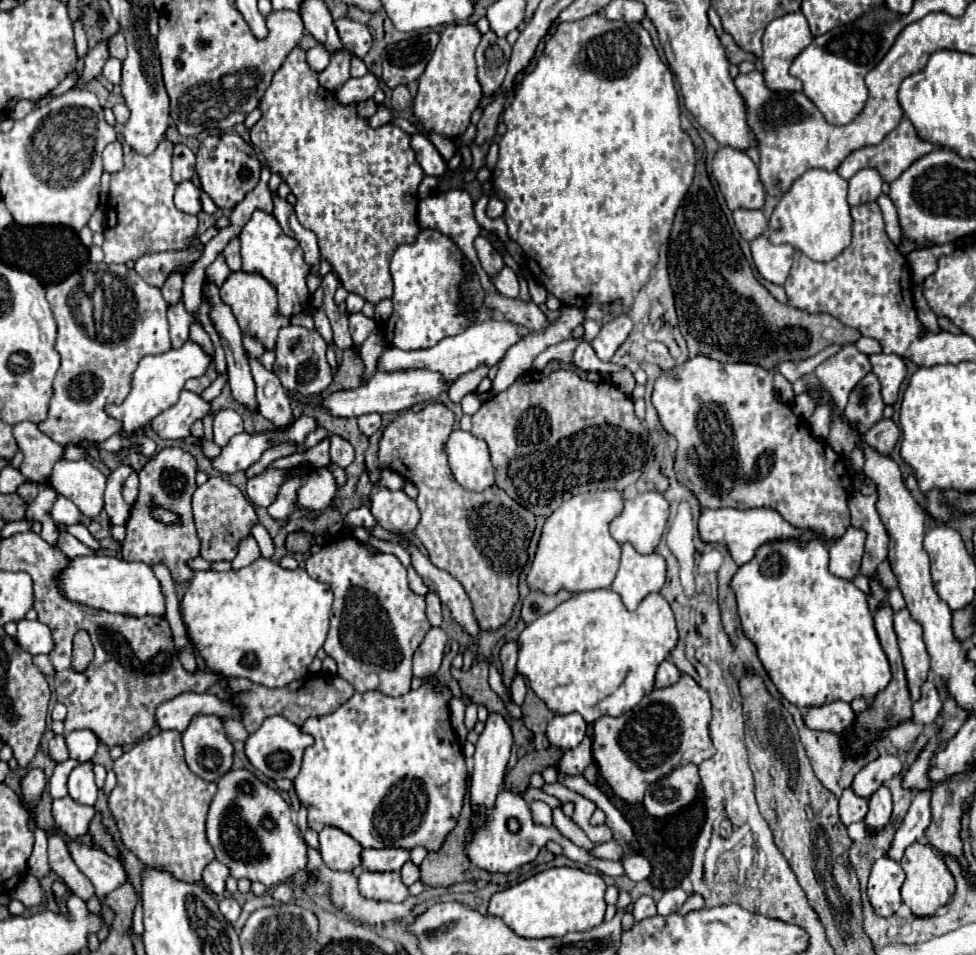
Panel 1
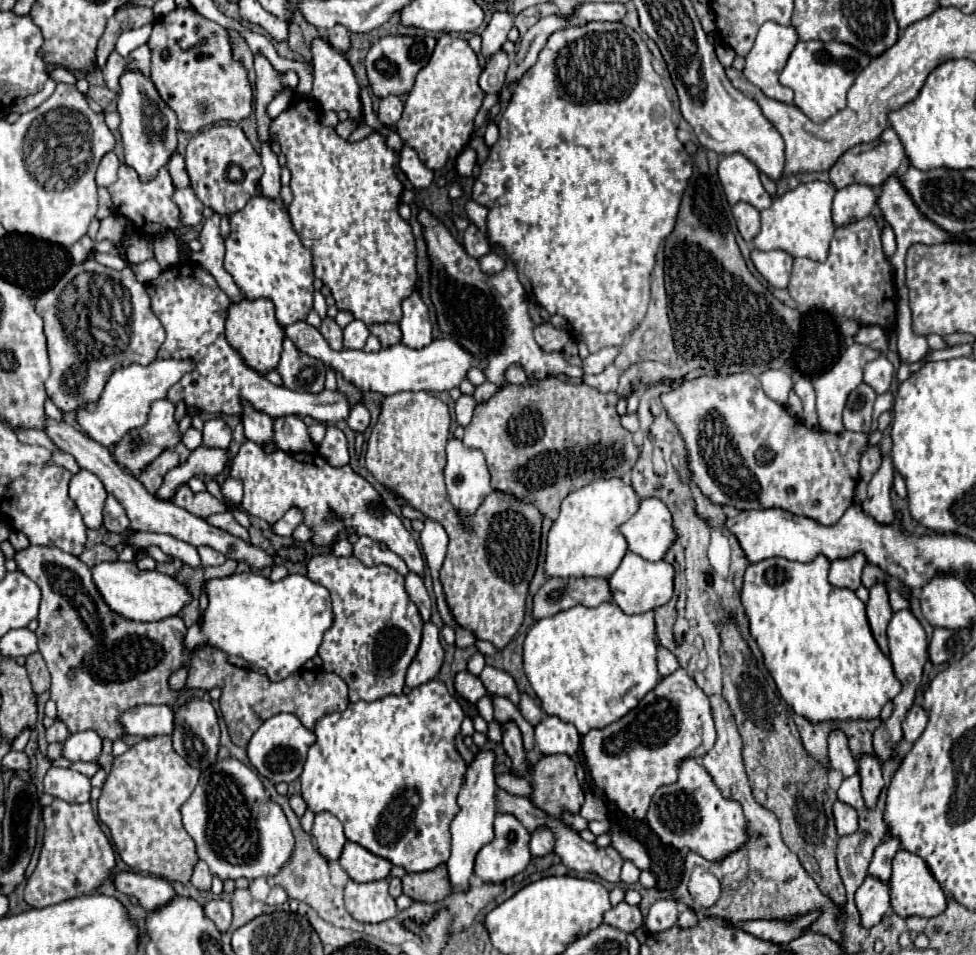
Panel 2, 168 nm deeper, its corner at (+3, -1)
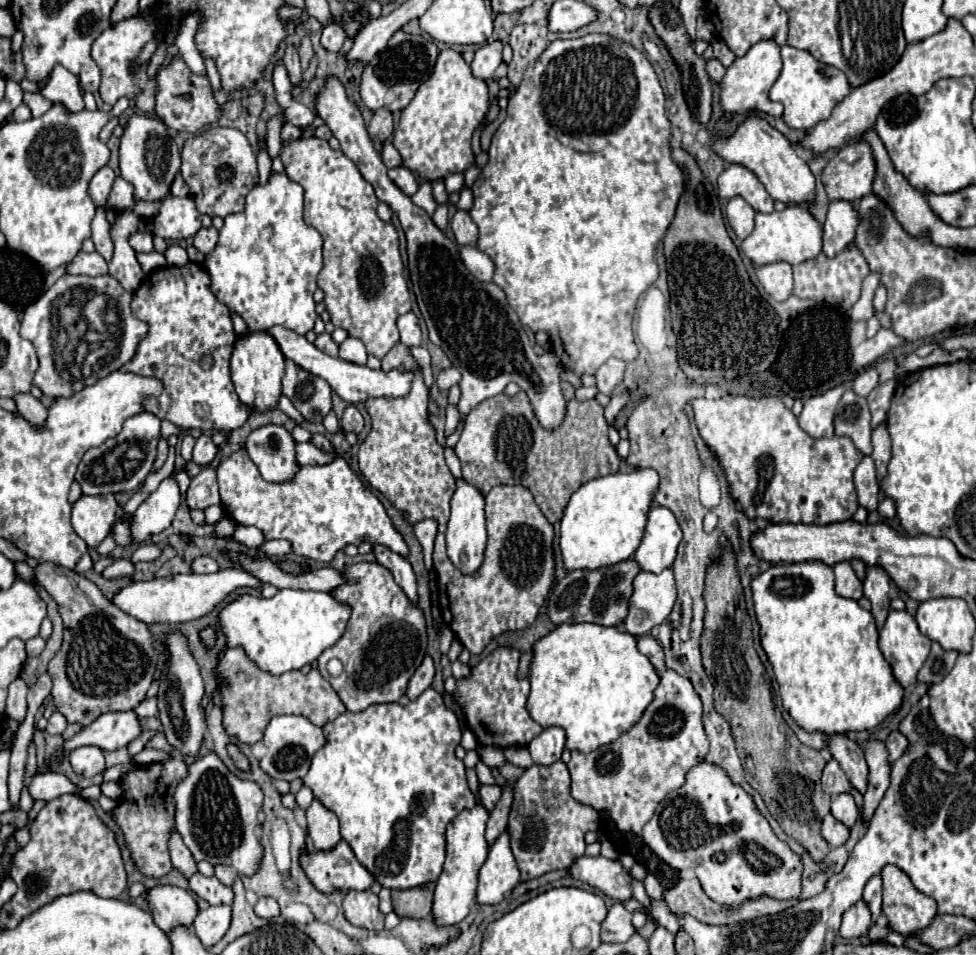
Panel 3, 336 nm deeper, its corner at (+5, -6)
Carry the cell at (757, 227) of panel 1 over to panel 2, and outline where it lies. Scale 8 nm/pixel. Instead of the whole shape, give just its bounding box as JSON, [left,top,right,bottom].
[732,202,760,242]

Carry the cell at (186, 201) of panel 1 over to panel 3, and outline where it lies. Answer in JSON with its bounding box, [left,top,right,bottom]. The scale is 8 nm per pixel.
[154,195,202,241]

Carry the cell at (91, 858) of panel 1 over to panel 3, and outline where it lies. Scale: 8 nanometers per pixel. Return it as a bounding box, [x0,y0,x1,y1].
[146,887,198,933]

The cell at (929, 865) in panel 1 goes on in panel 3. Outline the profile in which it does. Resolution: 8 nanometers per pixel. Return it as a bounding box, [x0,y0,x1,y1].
[882,865,938,935]

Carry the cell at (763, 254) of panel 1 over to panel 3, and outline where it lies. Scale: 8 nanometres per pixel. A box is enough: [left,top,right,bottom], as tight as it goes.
[756,261,792,301]

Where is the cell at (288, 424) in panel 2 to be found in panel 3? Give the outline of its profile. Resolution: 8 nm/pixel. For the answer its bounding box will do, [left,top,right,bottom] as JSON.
[294,443,336,465]

